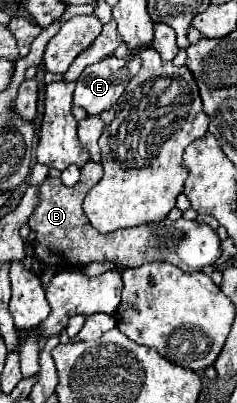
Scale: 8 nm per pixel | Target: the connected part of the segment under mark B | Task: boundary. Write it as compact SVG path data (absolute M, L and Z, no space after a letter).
M89 162L81 170L81 180L67 188L59 178L47 178L39 188L39 204L29 218L31 230L35 230L35 256L45 266L55 268L79 268L87 262L115 262L123 268L135 268L155 260L167 260L185 272L197 272L211 266L219 254L219 236L207 224L189 222L179 218L171 222L169 218L161 224L149 224L149 228L125 228L121 232L111 232L109 236L97 232L83 212L82 203L91 186L95 186L103 176L99 162Z

